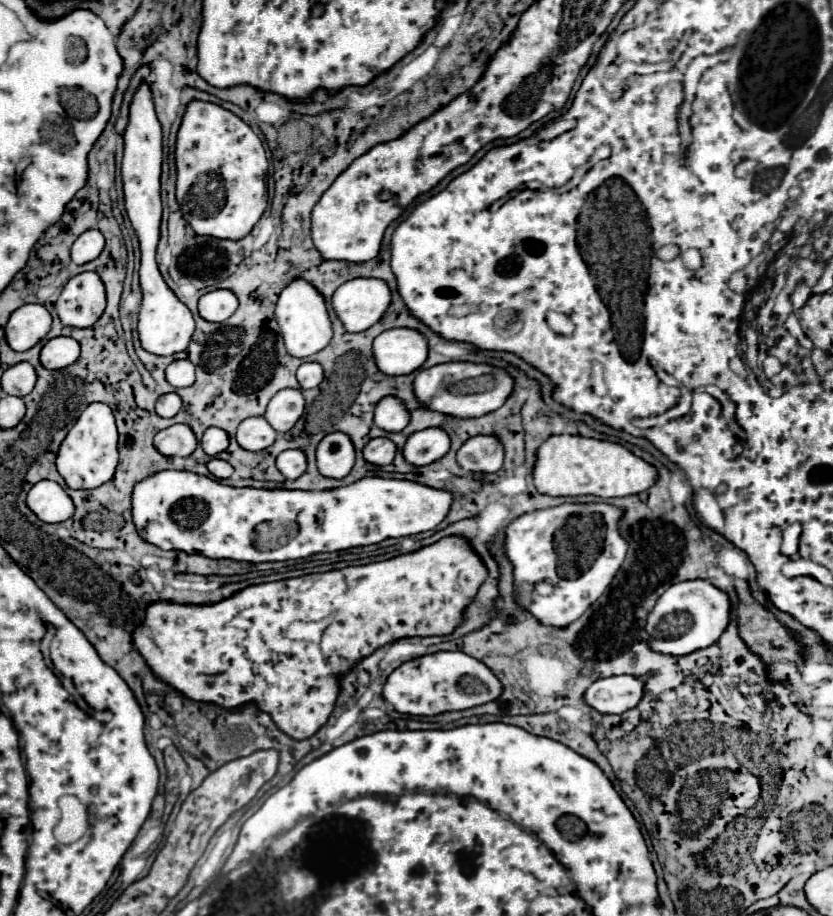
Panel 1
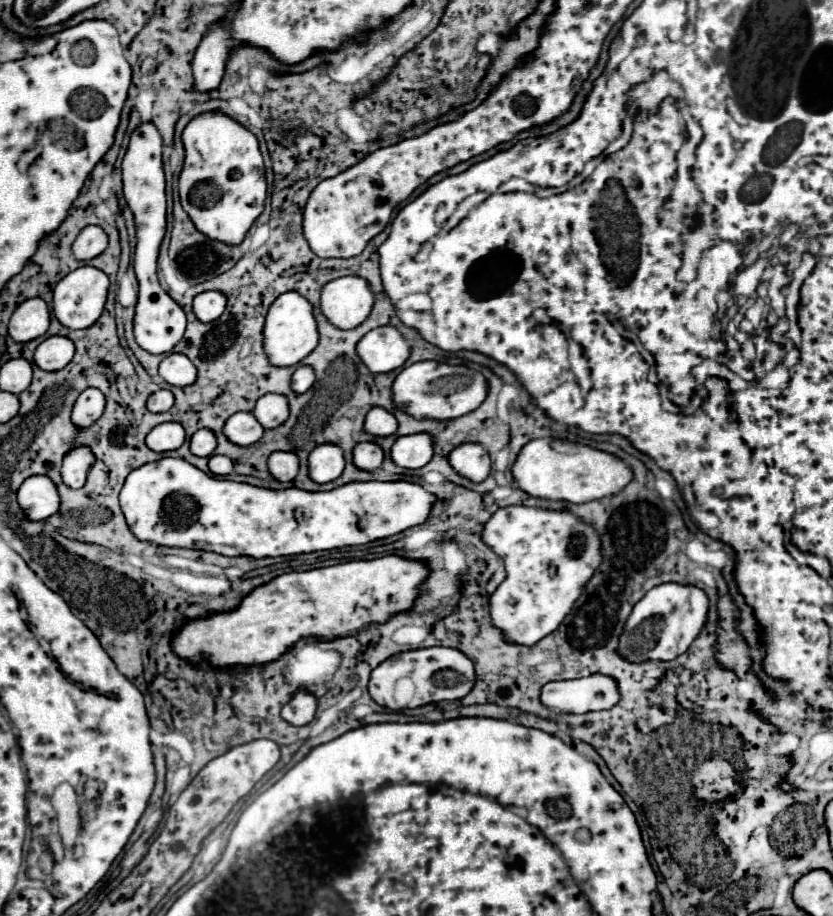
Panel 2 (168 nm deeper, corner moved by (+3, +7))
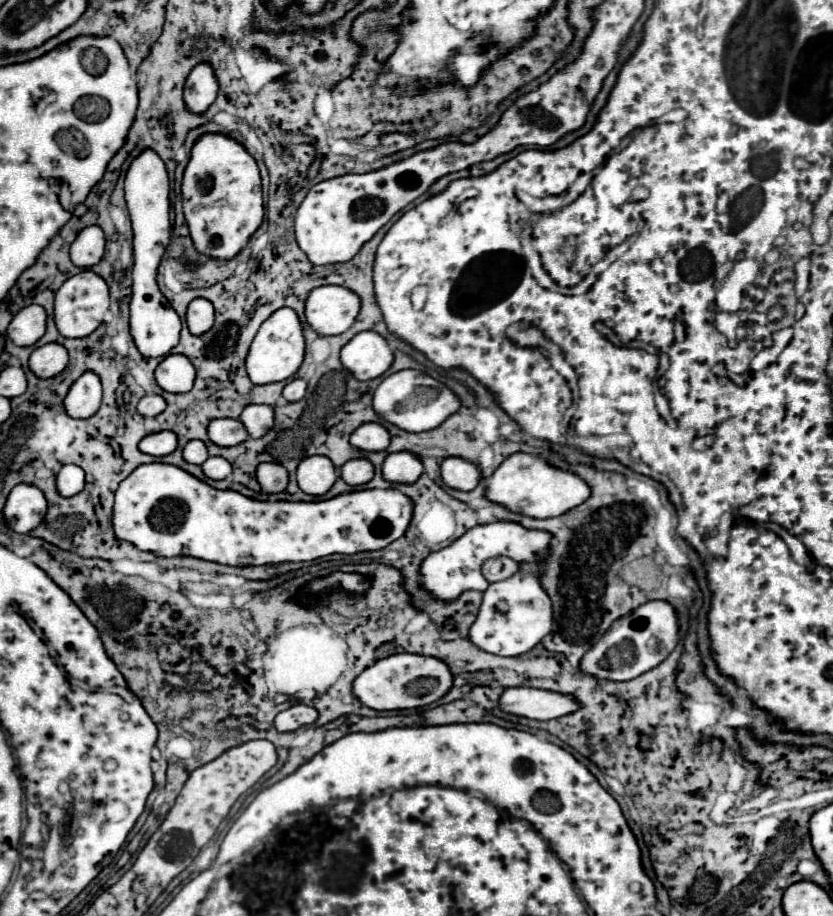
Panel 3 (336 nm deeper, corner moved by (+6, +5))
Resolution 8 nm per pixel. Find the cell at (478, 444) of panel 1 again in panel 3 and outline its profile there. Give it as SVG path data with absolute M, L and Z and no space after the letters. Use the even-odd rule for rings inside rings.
M447 457L441 463L441 479L447 487L457 491L471 491L477 487L481 479L481 471L477 465L459 459L459 457Z

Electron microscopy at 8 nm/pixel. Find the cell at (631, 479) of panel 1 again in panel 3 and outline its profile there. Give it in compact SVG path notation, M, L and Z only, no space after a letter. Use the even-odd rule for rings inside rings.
M515 453L507 457L499 465L499 469L489 477L489 483L485 489L485 497L491 503L499 503L513 513L521 513L533 519L549 519L549 517L563 515L565 511L587 501L589 495L591 495L591 489L581 477L569 471L555 469L547 465L541 457L529 455L529 453Z

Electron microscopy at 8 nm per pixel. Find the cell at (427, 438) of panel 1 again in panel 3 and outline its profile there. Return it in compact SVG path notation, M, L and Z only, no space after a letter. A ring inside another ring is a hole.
M389 453L383 463L383 479L389 483L415 483L423 473L421 461L413 453Z

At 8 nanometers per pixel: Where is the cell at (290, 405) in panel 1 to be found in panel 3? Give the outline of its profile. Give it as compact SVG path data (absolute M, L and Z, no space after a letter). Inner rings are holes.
M249 405L243 409L239 421L247 429L249 437L263 437L273 427L273 409L269 405Z

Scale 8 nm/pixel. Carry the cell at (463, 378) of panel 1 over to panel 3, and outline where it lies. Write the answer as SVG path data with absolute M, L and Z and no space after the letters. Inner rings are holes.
M403 369L387 375L373 393L373 411L383 421L389 421L409 433L423 433L435 429L457 409L459 399L447 387L415 369Z

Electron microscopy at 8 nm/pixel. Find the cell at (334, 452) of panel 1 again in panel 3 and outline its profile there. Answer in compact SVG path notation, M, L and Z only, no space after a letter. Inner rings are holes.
M313 455L309 459L303 459L303 465L297 467L299 489L307 495L321 497L333 487L335 481L337 481L337 471L333 463L329 463L329 457Z

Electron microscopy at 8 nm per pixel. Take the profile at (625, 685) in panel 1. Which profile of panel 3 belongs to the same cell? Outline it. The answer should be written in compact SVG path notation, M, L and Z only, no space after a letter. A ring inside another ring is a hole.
M509 687L499 697L499 707L501 711L511 715L549 721L573 713L579 705L571 695L561 695L561 693L531 689L531 687Z

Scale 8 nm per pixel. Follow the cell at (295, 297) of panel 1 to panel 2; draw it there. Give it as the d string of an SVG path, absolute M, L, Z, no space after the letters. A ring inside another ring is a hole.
M296 291L282 293L268 309L264 325L264 351L272 365L290 367L300 363L318 345L318 325L312 313L312 303Z

